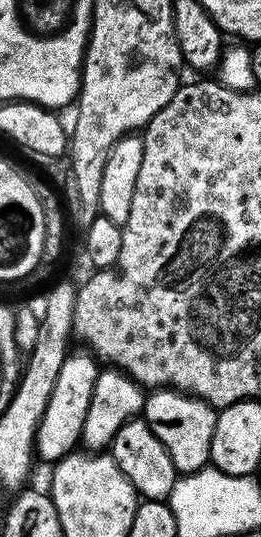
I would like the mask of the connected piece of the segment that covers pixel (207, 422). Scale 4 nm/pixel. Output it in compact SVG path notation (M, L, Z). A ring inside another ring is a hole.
M154 389L144 398L142 420L158 435L158 443L166 447L166 455L170 455L170 463L174 463L177 474L198 472L209 464L210 443L214 439L217 410L189 397L187 393L178 393L174 389Z

